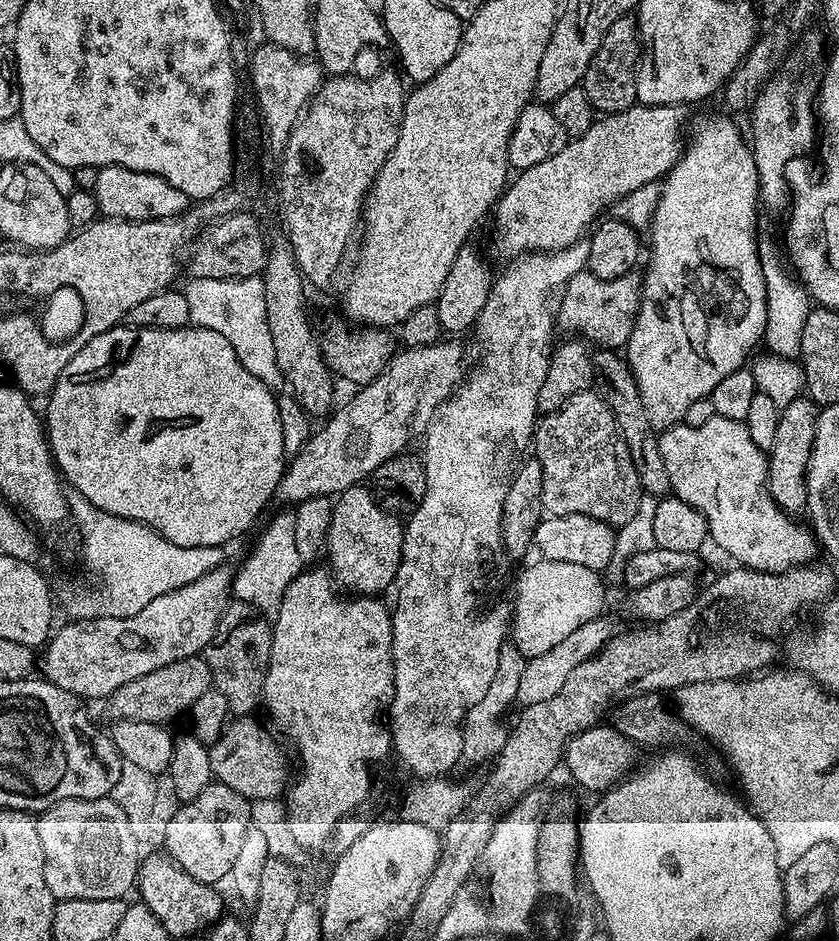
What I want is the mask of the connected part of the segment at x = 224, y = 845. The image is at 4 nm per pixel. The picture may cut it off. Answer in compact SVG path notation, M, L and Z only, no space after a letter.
M213 782L198 794L198 798L179 805L172 821L164 828L163 851L177 868L181 868L190 878L203 884L219 885L219 880L231 877L234 861L242 851L242 841L248 829L253 827L253 805L238 790Z

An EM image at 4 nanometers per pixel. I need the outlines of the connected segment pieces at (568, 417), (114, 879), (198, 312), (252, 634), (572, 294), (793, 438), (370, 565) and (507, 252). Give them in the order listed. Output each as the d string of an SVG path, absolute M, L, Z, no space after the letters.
M588 389L579 392L556 412L545 413L537 421L532 442L536 444L535 459L542 466L542 502L547 515L586 514L615 528L632 518L642 493L640 479L630 459L629 447L618 434L614 416L597 391Z
M63 800L39 813L36 825L38 838L42 841L46 886L50 886L50 894L56 901L74 898L124 900L127 892L136 888L136 875L140 872L142 859L142 840L134 834L134 830L130 830L130 822L126 822L126 814L122 814L115 800Z
M193 277L187 281L189 284L184 288L184 297L187 298L189 303L189 311L190 311L190 322L198 328L204 328L208 330L215 330L222 334L224 338L228 342L230 342L230 346L234 346L234 352L238 356L239 361L246 367L246 370L249 370L250 373L254 374L256 378L263 382L268 388L276 390L279 389L283 385L283 376L281 371L278 370L278 362L275 357L275 347L274 342L271 341L271 333L269 322L266 319L266 298L265 298L265 284L261 277L248 277L244 280L222 280L222 279L198 279Z
M233 599L216 630L216 636L204 647L202 653L206 666L210 666L212 687L226 698L229 713L236 718L255 713L255 708L261 707L264 698L264 683L272 645L272 624L263 619L267 620L258 614L258 609L253 604Z
M635 271L627 272L613 280L598 278L593 272L574 274L566 282L558 300L558 324L569 328L569 333L579 334L585 341L608 350L616 350L627 345L632 333L632 323L636 320L636 310L640 303L642 280Z
M801 398L780 410L778 431L768 457L768 494L776 507L789 513L800 514L808 507L808 463L814 450L817 405L811 399Z
M367 487L348 488L335 497L326 541L326 560L335 583L361 596L379 597L393 587L400 565L404 524L399 515L382 508Z
M637 102L621 112L610 112L593 119L590 130L569 139L568 145L558 150L554 158L546 158L546 162L538 162L538 166L523 169L517 175L520 177L516 181L513 179L500 193L494 205L491 217L493 250L500 256L515 258L529 252L556 252L581 239L597 223L604 207L614 205L640 186L657 183L676 164L682 151L680 123L684 120L684 112L683 107L674 104Z

